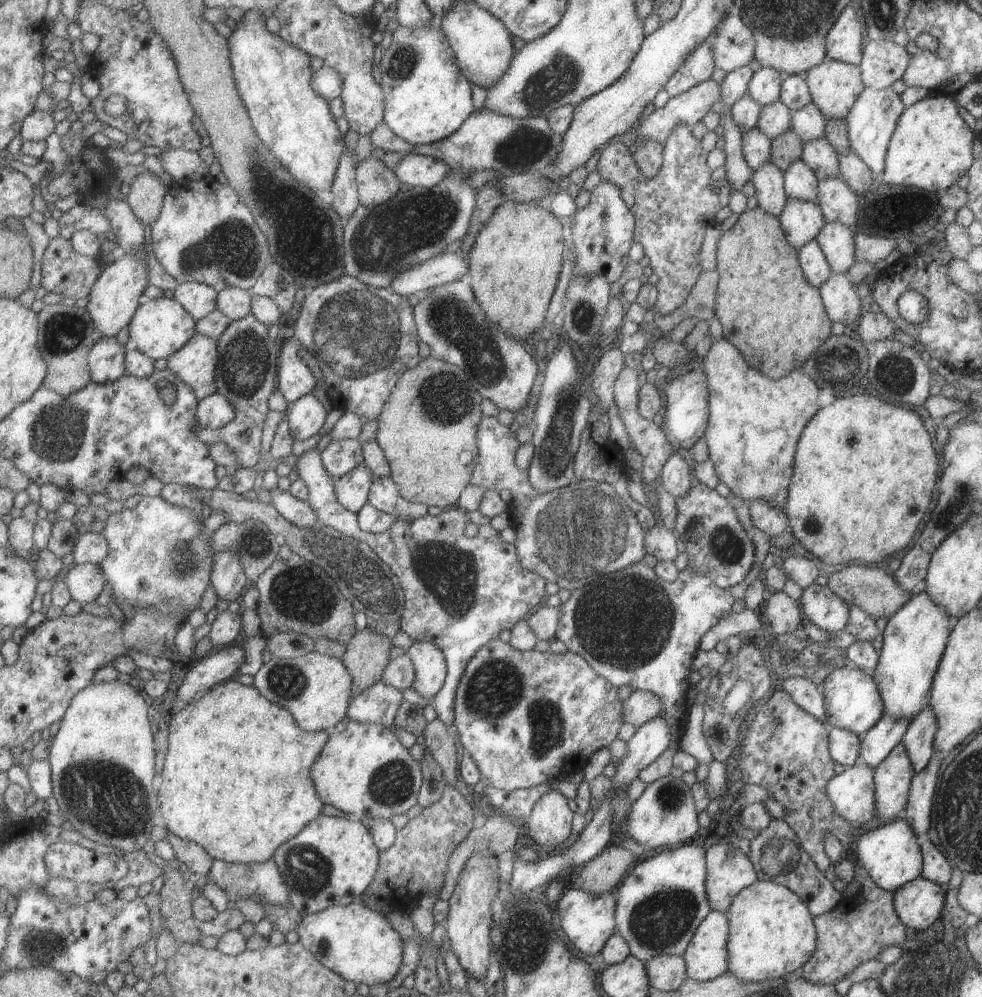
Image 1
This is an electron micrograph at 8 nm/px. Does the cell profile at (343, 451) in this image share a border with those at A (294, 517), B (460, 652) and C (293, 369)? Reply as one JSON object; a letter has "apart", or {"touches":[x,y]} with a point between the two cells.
{"A":"apart","B":{"touches":[325,468]},"C":"apart"}

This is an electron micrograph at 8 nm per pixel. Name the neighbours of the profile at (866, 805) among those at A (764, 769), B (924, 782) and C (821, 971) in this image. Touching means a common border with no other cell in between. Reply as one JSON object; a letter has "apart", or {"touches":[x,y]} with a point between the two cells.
{"A":{"touches":[830,803]},"B":"apart","C":"apart"}

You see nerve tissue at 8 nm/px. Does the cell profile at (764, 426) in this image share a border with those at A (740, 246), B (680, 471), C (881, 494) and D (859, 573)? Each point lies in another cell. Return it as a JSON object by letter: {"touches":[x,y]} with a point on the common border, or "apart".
{"A":{"touches":[752,367]},"B":"apart","C":{"touches":[793,455]},"D":"apart"}

